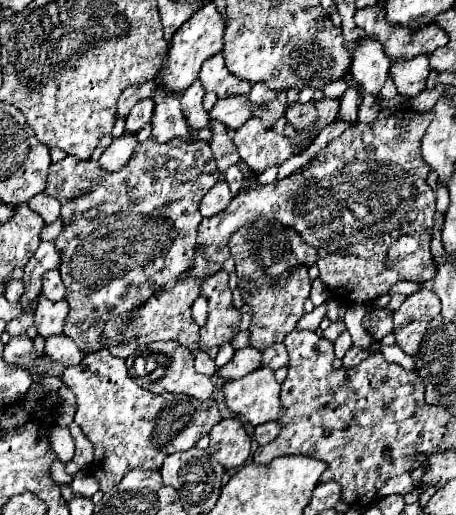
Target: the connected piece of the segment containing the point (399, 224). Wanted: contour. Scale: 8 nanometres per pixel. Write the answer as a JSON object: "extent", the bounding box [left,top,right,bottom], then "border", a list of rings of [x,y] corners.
{"extent":[102,108,438,358],"border":[[[398,108],[394,114],[380,116],[372,126],[354,122],[346,132],[342,132],[336,140],[332,140],[314,162],[310,162],[304,170],[290,174],[288,178],[274,180],[272,184],[260,186],[256,180],[250,182],[250,190],[240,190],[240,194],[230,202],[230,206],[210,218],[204,218],[198,226],[198,240],[194,252],[192,268],[176,282],[176,286],[168,290],[156,292],[148,302],[140,304],[128,318],[112,318],[104,324],[102,344],[110,350],[112,356],[128,358],[140,346],[156,342],[156,340],[176,340],[194,352],[198,342],[198,324],[192,320],[190,308],[192,302],[200,294],[200,286],[206,276],[222,270],[222,264],[230,258],[228,240],[242,226],[250,226],[256,218],[266,216],[274,222],[292,226],[308,246],[318,252],[318,270],[320,280],[328,288],[334,298],[344,300],[346,306],[354,304],[370,304],[390,290],[392,284],[400,280],[426,282],[434,280],[438,266],[430,254],[432,240],[432,220],[436,212],[436,196],[426,184],[428,164],[422,160],[420,142],[422,136],[432,122],[432,110],[428,112],[412,112],[408,108]]]}

